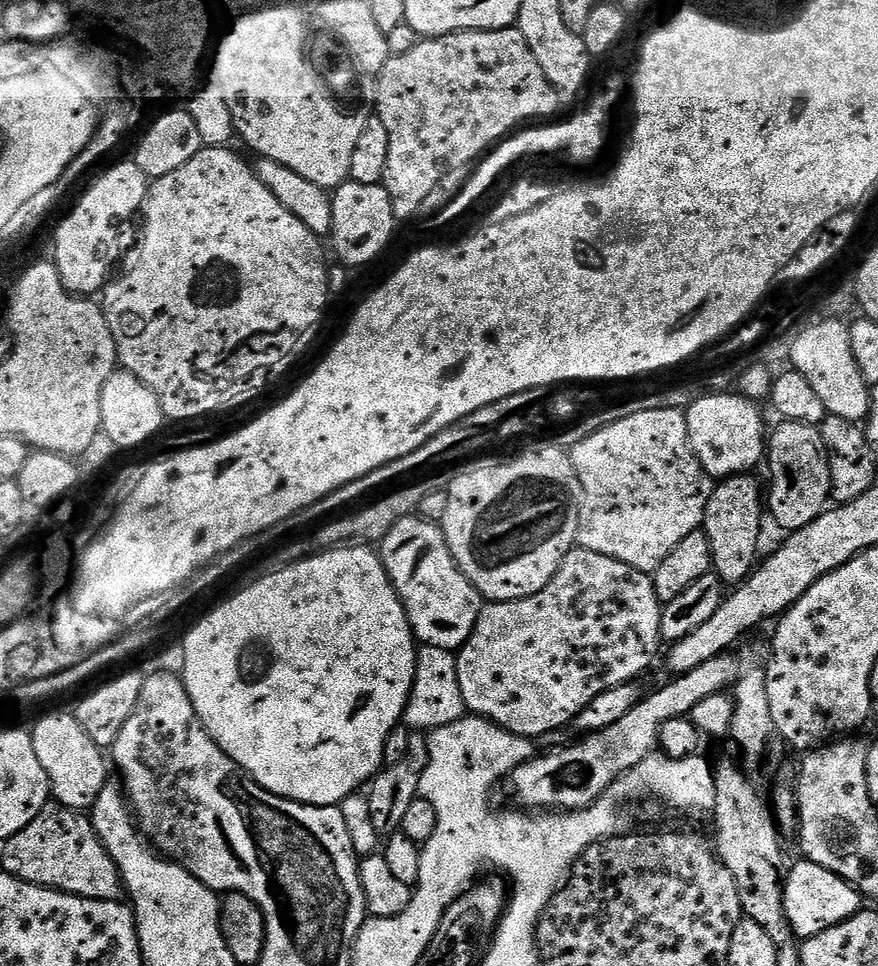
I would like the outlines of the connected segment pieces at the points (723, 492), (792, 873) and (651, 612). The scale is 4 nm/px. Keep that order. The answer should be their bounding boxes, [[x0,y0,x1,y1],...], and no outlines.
[[702,474,766,586],[784,859,862,941],[456,546,662,738]]

